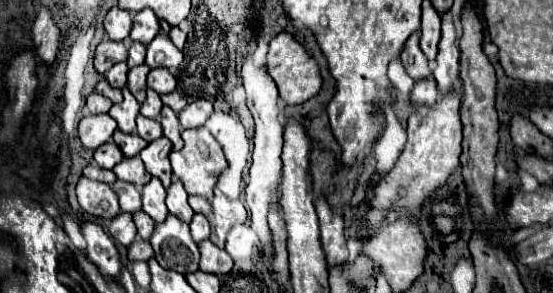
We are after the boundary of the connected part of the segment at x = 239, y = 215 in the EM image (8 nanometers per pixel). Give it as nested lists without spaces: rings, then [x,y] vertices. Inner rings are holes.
[[[215,192],[211,206],[213,206],[213,214],[211,214],[211,236],[209,238],[215,246],[223,248],[225,236],[231,230],[231,226],[247,220],[247,210],[241,200],[229,200],[221,192]]]

